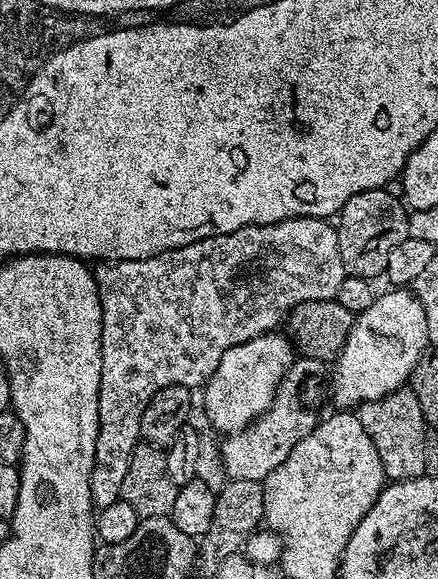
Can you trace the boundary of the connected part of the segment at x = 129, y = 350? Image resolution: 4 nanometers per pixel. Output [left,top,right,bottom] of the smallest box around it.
[90,215,346,508]

